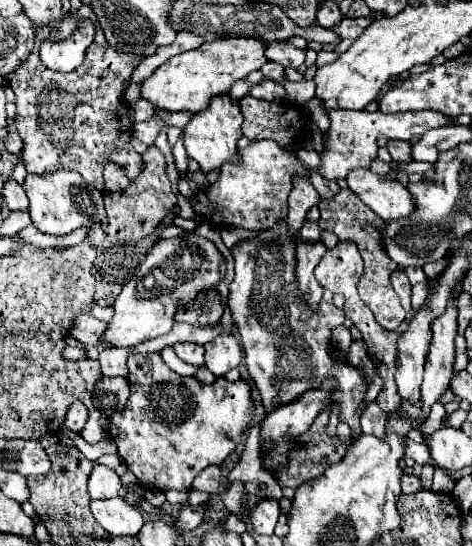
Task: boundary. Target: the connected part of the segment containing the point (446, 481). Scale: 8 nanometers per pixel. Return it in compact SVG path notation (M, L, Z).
M435 466L435 476L433 476L431 490L435 490L435 492L451 492L453 486L455 486L455 478L451 478L449 474L445 474L443 470L439 470Z

